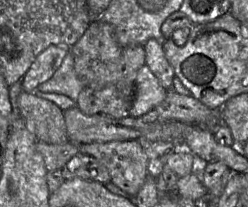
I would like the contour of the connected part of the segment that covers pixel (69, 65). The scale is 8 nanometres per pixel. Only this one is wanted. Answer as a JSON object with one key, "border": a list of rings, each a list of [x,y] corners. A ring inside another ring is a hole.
{"border":[[[71,49],[54,75],[36,88],[41,92],[66,95],[76,102],[82,89],[83,84],[76,74]]]}

